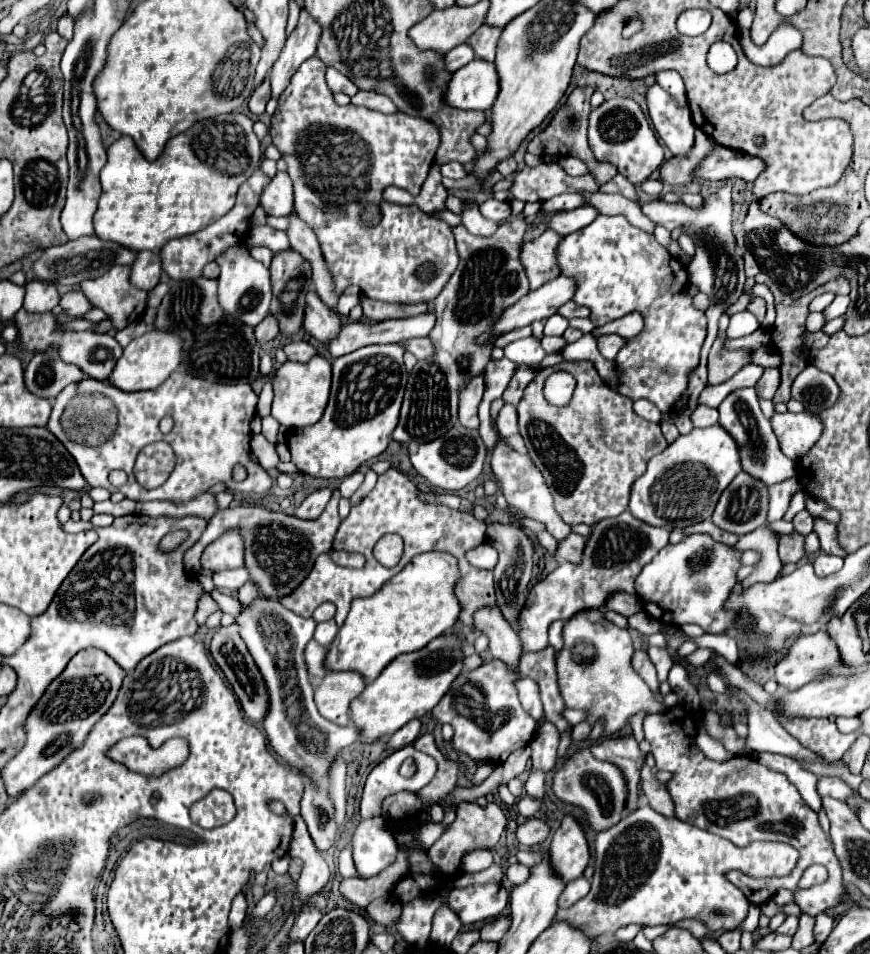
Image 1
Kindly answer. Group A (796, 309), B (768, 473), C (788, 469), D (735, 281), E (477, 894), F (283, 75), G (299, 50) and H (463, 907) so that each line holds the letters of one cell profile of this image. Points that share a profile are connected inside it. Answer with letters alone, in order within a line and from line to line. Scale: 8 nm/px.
A
B C
D
E H
F G

